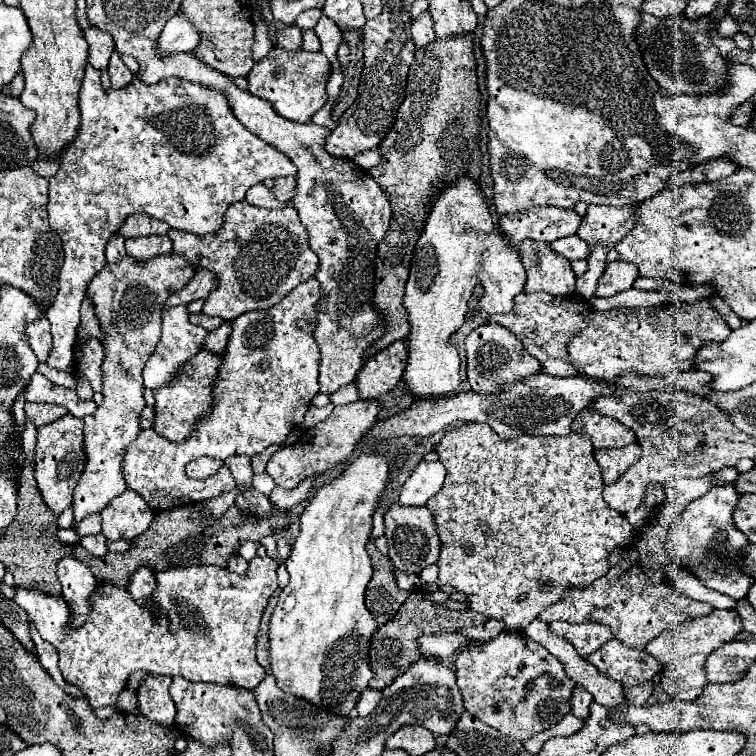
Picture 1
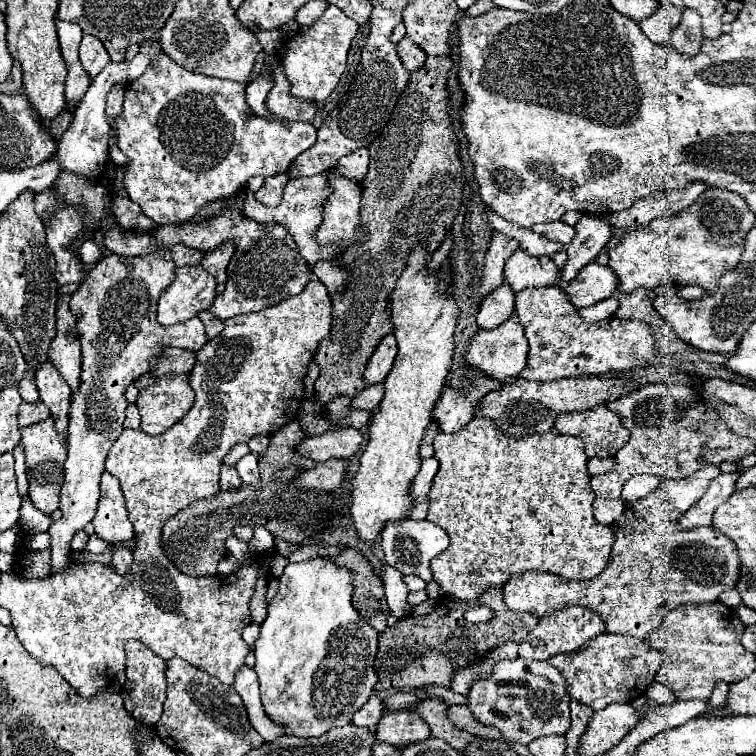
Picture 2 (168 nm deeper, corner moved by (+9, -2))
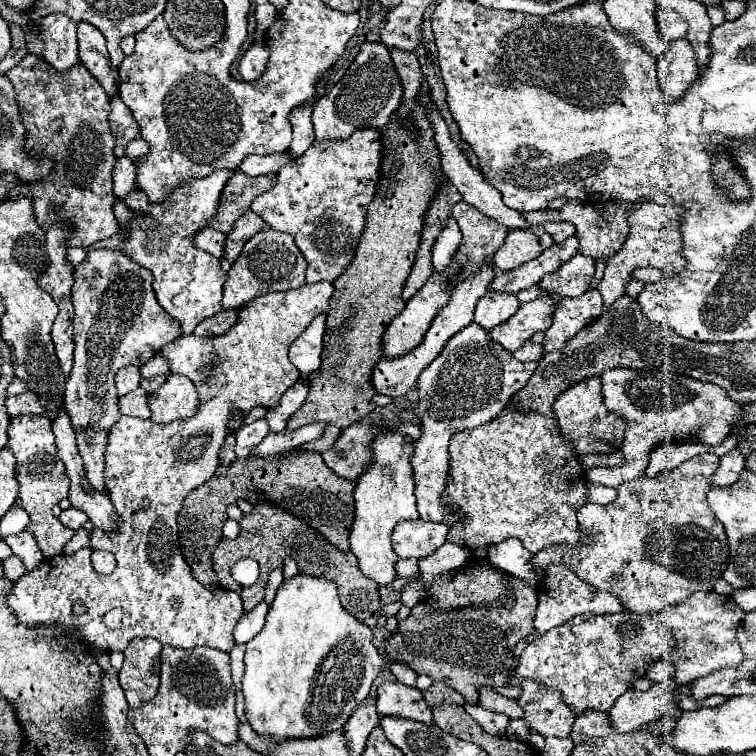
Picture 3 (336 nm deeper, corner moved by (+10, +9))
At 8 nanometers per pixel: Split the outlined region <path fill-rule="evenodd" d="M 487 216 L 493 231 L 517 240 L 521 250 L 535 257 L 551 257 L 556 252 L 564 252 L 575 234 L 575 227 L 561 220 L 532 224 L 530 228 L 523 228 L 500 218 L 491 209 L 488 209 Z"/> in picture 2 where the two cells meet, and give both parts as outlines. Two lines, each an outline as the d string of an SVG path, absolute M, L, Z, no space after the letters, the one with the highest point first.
M491 209L487 211L488 223L490 223L493 231L501 232L517 240L520 249L527 254L535 257L551 257L556 252L564 252L566 245L549 241L548 238L534 233L530 228L523 228L517 224L507 222L504 218L500 218Z
M561 220L552 221L550 223L532 224L530 229L534 233L548 238L549 241L554 241L555 243L561 243L563 245L571 243L575 234L575 227L561 222Z

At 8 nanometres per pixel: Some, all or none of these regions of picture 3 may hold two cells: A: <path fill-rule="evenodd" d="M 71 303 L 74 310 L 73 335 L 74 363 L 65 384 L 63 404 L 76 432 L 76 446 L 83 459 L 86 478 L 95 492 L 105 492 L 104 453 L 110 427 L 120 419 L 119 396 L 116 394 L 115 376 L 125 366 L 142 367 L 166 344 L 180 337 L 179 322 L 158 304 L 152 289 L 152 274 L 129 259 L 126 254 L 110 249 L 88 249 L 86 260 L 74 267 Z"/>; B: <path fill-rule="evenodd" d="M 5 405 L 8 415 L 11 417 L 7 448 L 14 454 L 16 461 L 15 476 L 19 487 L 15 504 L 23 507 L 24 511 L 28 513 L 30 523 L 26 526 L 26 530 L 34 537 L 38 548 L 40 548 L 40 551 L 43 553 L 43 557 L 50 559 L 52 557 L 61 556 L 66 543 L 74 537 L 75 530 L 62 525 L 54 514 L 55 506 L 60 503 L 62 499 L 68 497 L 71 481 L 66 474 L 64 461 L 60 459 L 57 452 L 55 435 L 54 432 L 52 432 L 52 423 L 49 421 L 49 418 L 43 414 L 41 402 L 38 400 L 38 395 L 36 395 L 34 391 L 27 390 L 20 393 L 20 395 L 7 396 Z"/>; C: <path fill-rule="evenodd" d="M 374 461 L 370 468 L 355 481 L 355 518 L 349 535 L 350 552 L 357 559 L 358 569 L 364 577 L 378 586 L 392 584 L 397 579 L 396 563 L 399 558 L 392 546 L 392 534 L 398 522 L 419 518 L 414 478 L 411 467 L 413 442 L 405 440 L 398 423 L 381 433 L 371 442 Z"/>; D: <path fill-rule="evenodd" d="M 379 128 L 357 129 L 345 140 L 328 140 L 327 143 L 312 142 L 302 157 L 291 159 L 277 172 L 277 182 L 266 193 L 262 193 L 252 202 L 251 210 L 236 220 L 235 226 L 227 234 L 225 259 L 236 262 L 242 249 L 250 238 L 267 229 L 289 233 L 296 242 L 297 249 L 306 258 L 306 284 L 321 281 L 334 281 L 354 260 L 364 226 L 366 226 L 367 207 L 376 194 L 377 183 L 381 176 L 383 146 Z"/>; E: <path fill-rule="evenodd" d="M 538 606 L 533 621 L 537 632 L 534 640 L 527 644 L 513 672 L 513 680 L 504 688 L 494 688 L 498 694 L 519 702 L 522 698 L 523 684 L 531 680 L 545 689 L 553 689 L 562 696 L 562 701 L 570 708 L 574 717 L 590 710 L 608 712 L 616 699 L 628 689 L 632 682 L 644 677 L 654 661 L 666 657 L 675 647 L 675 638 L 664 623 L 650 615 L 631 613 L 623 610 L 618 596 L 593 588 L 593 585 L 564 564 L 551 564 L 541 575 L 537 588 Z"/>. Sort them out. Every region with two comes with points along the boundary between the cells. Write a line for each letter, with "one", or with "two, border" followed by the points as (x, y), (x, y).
A: two, border (106, 431), (85, 427), (76, 432)
B: two, border (42, 414), (24, 413), (11, 418)
C: one
D: two, border (251, 210), (261, 217), (271, 227)
E: two, border (622, 611), (603, 614), (581, 612), (534, 639)

